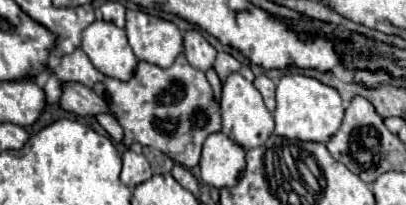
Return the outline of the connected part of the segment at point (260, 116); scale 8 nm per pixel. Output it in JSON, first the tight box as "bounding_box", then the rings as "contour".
{"bounding_box":[221,72,273,150],"contour":[[[239,72],[231,74],[223,84],[221,118],[223,118],[221,132],[245,150],[261,146],[273,132],[273,114],[265,108],[263,98],[261,98],[259,90],[253,86],[253,82],[247,82]]]}

